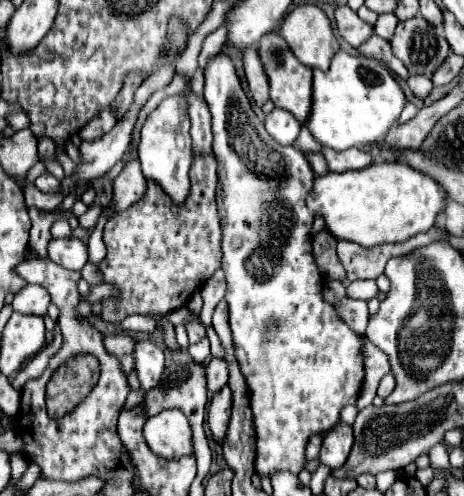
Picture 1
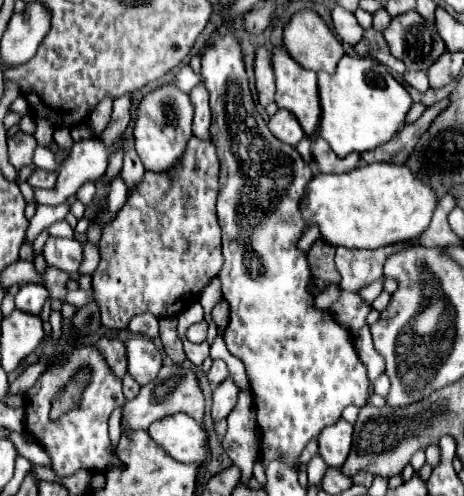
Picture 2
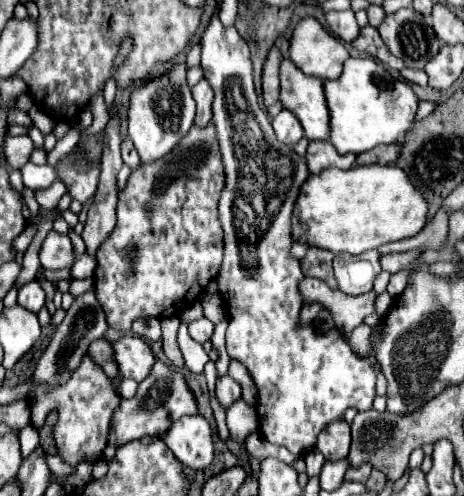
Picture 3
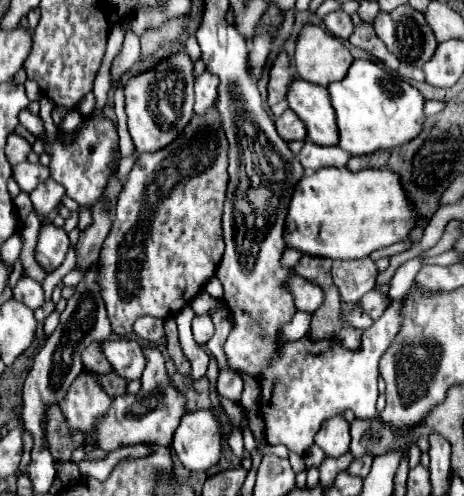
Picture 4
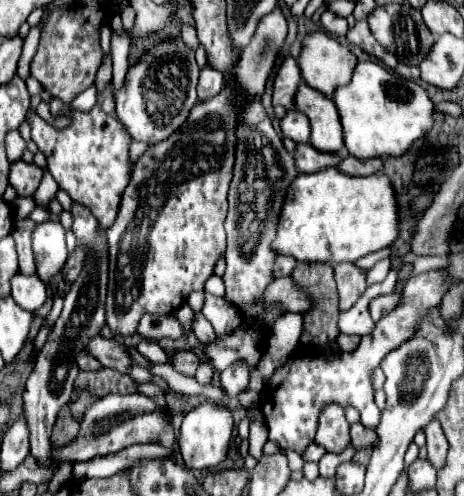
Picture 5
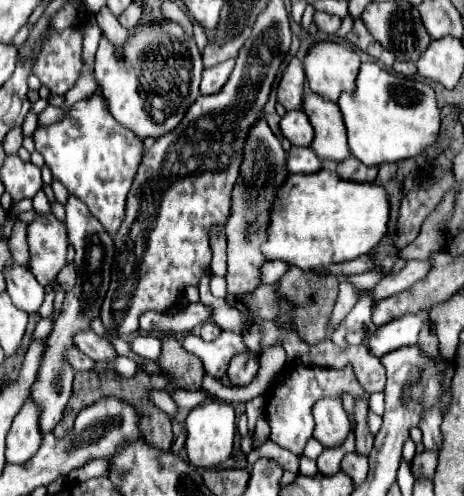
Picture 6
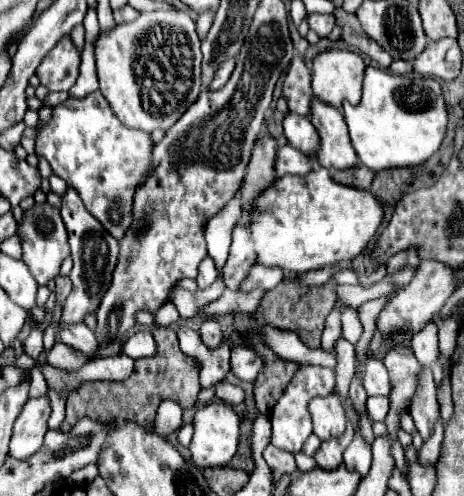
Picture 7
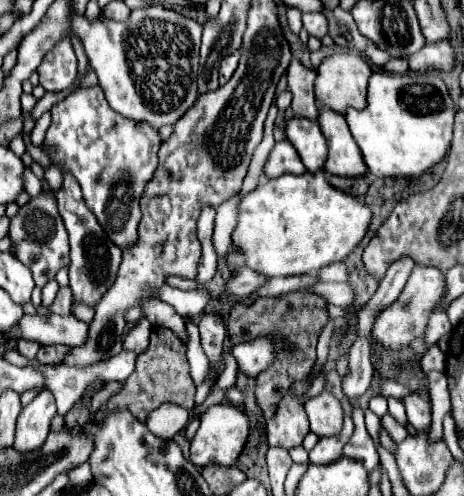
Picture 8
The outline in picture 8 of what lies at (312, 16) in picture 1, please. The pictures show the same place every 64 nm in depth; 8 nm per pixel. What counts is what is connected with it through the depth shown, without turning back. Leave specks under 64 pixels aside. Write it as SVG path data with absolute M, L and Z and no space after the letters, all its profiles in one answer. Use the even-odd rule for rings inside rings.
M334 54L318 66L318 78L314 84L316 98L322 100L322 104L328 110L334 110L338 114L346 114L348 108L364 110L370 76L372 76L372 68L362 56L358 56L358 54Z

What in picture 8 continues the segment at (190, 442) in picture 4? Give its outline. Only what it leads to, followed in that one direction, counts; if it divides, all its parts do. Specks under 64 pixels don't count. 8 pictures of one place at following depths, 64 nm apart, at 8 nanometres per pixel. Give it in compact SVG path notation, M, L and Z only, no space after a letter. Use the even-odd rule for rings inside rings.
M220 404L212 406L200 416L200 428L192 438L192 448L190 448L190 460L196 466L208 466L208 464L220 464L220 466L234 466L240 452L244 450L248 436L250 436L250 424L246 412L238 410L236 406Z

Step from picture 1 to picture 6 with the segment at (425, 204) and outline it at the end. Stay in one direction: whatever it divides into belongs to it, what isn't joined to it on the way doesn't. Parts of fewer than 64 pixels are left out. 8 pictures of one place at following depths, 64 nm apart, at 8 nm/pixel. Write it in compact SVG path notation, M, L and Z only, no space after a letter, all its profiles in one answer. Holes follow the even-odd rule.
M320 168L314 174L290 174L276 190L276 202L272 202L270 224L266 228L266 244L262 244L260 250L268 262L280 260L300 270L320 270L330 264L354 260L378 246L378 242L388 234L386 222L388 200L374 184L344 182L328 168Z

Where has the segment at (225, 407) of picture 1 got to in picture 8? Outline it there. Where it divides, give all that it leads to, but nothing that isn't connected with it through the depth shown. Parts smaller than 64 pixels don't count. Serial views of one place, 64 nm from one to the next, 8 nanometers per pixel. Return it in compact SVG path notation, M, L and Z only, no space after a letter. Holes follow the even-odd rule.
M268 334L268 336L258 336L244 344L236 344L232 348L232 354L238 360L240 372L248 376L258 376L276 358L274 356L274 338Z

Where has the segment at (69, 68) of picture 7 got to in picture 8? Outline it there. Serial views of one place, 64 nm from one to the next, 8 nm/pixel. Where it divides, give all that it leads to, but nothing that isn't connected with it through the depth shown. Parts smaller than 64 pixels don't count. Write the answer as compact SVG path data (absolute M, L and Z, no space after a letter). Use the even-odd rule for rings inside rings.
M68 38L60 40L40 62L38 66L40 84L50 90L58 92L70 88L76 80L76 54Z

